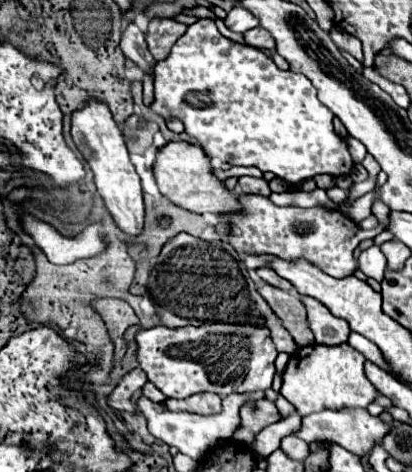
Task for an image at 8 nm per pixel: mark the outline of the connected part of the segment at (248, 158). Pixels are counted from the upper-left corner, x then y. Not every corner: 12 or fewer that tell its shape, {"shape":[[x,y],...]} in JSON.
{"shape":[[200,18],[150,110],[288,184],[354,166],[310,80]]}

